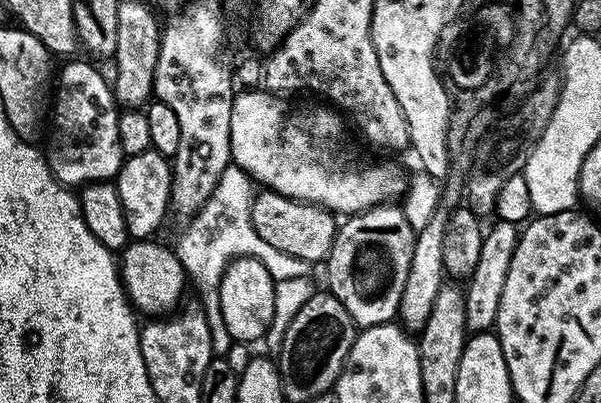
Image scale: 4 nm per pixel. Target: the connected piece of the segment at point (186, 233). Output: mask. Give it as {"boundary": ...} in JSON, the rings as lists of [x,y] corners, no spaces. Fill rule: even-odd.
{"boundary":[[[229,164],[227,169],[219,178],[214,193],[206,201],[206,205],[192,220],[183,227],[184,231],[179,235],[174,250],[182,265],[187,280],[192,283],[198,293],[197,300],[201,306],[207,324],[210,325],[211,349],[215,358],[227,358],[230,369],[237,373],[244,371],[246,365],[254,358],[254,351],[247,343],[234,342],[230,337],[229,329],[222,318],[221,311],[221,278],[226,268],[236,258],[250,256],[262,261],[276,281],[287,281],[290,277],[309,277],[314,271],[313,264],[302,261],[302,257],[294,257],[290,253],[281,253],[274,245],[262,241],[253,222],[250,221],[250,209],[252,208],[252,197],[254,194],[254,183],[241,167]]]}

